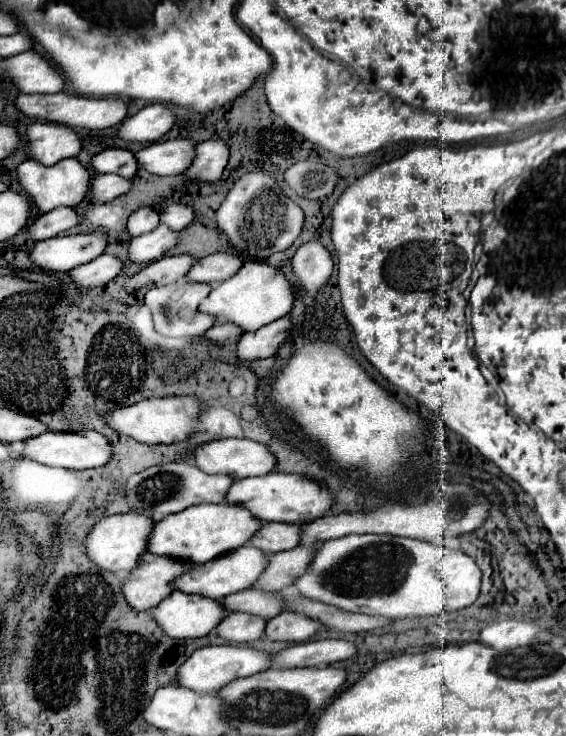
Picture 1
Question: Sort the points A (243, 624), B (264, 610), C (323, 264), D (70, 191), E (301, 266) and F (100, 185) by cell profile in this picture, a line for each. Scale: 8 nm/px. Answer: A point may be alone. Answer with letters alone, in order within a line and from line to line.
A
B
C E
D
F

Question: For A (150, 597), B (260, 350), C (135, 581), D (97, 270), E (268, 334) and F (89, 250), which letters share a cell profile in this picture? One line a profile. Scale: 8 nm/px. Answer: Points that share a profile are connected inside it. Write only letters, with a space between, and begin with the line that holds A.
A C
B E
D
F

